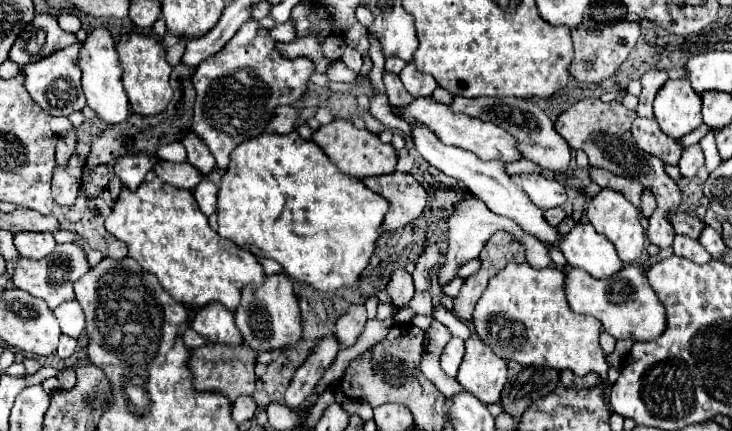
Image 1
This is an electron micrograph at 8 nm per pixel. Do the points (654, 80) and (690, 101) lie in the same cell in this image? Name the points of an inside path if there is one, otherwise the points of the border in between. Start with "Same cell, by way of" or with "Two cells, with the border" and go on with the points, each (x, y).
Two cells, with the border (655, 119), (653, 113), (654, 100), (656, 99), (656, 96), (658, 95), (660, 88), (663, 88), (664, 84), (667, 84), (667, 81), (669, 79)

